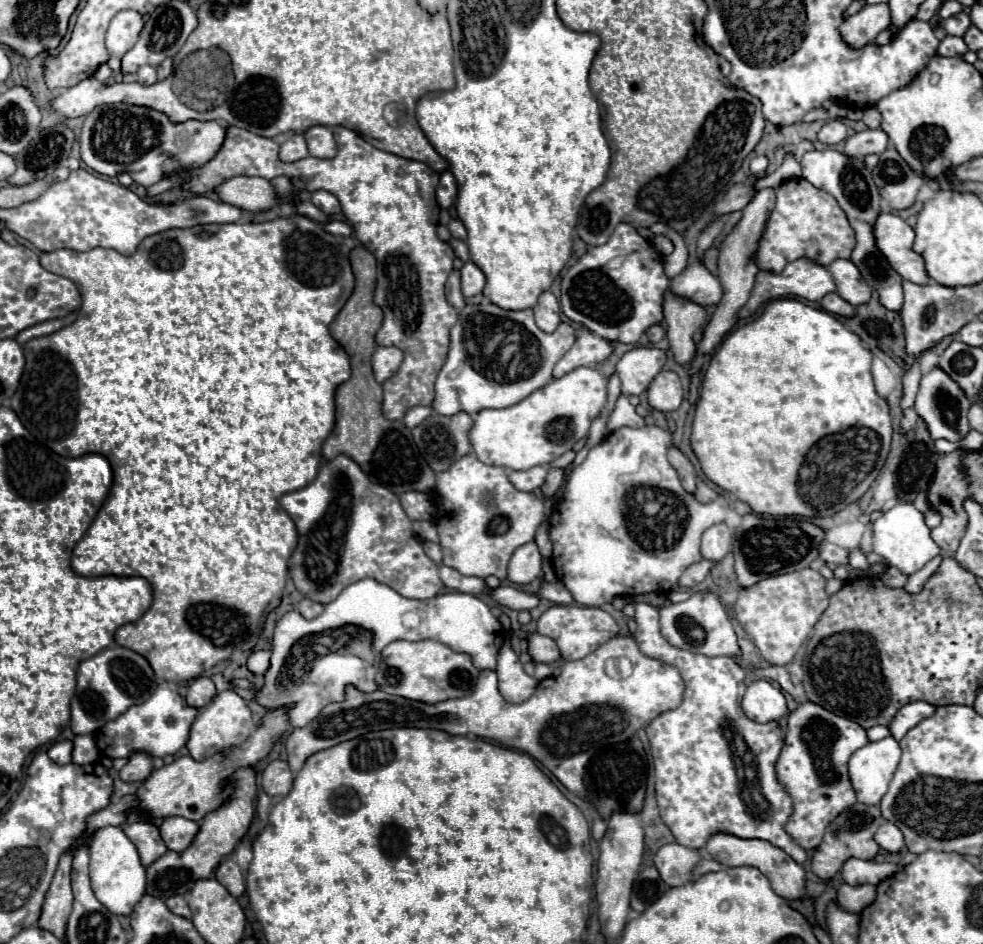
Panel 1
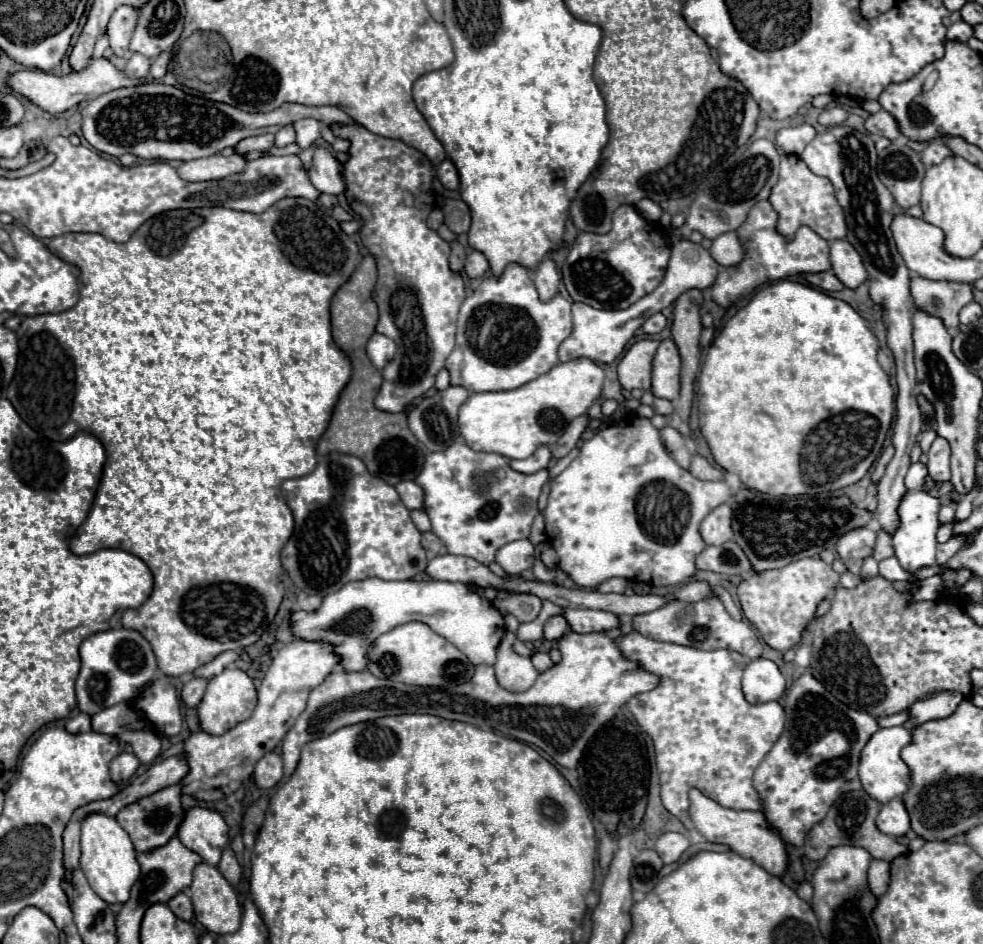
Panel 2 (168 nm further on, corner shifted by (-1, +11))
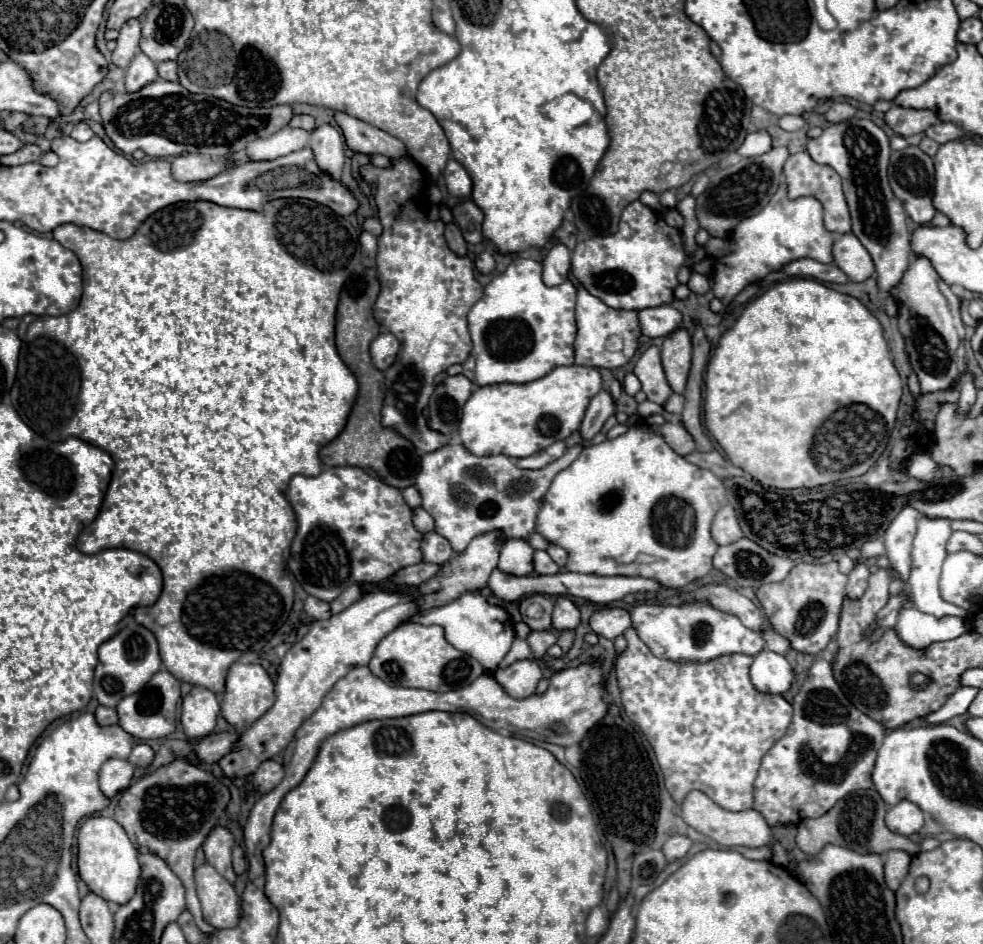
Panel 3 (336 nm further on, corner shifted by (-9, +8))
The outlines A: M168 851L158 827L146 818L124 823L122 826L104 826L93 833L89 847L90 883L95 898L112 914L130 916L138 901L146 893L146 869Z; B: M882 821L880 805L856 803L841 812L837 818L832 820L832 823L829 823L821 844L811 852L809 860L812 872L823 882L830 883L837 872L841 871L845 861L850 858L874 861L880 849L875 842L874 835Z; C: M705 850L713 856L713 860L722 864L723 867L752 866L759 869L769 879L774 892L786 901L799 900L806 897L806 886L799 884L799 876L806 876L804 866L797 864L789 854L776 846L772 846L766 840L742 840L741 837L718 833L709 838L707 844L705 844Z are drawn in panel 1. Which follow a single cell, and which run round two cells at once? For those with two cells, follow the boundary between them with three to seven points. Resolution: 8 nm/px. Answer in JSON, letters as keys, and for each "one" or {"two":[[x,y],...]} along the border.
{"A":{"two":[[122,826],[124,834],[136,847],[140,861],[146,868]]},"B":"one","C":"one"}

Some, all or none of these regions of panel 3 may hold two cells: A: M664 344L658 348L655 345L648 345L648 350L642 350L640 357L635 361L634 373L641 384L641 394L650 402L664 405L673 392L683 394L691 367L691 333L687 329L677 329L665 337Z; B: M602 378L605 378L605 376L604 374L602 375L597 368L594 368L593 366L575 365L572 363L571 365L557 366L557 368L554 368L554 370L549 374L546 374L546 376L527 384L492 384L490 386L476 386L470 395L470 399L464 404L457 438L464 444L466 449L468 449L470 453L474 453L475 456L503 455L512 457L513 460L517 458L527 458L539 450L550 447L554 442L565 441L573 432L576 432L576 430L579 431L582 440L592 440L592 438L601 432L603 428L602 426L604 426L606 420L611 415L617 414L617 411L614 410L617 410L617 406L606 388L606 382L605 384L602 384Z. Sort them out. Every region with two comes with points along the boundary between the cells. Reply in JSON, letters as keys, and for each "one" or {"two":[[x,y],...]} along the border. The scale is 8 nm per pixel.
{"A":{"two":[[661,348],[660,362],[666,383],[672,392]]},"B":{"two":[[605,388],[587,405],[578,426],[579,430]]}}

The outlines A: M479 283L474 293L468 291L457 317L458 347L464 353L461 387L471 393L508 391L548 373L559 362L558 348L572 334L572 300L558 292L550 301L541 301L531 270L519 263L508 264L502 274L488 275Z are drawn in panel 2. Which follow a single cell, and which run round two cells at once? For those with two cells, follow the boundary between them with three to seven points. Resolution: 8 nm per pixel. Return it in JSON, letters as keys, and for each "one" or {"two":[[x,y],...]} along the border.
{"A":"one"}

